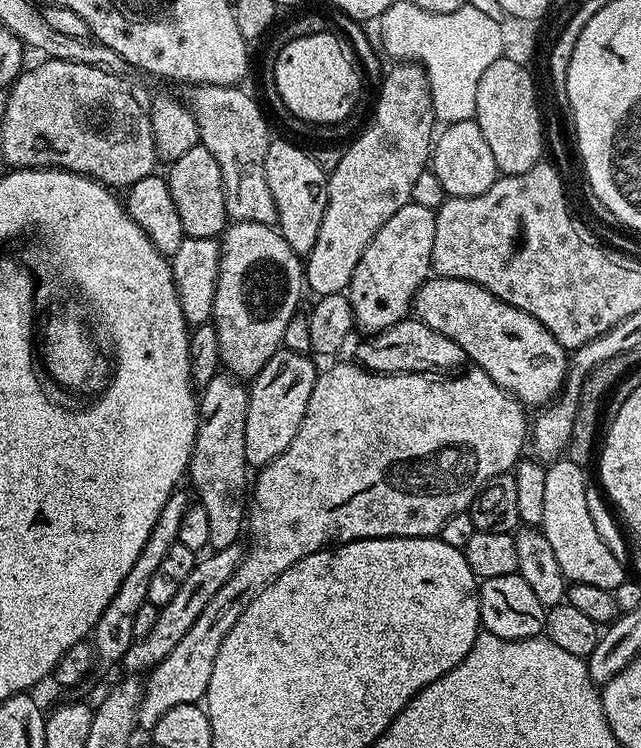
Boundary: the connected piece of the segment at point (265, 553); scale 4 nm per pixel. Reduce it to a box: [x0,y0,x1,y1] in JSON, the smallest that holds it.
[138,363,530,730]

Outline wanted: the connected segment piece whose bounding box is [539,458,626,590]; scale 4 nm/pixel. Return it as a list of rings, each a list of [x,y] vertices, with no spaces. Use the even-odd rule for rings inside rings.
[[[556,458],[547,465],[546,490],[544,491],[544,512],[539,527],[544,533],[546,542],[550,542],[554,555],[558,558],[558,566],[562,566],[564,579],[577,584],[586,582],[586,586],[602,586],[615,590],[625,580],[624,564],[612,553],[610,545],[604,541],[596,520],[592,517],[592,508],[588,505],[588,472],[579,468],[567,458]]]

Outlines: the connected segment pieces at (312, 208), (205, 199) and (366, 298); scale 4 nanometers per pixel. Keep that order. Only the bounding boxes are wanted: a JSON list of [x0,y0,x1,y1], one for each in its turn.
[[266,139,328,258],[166,145,229,238],[346,203,436,334]]

